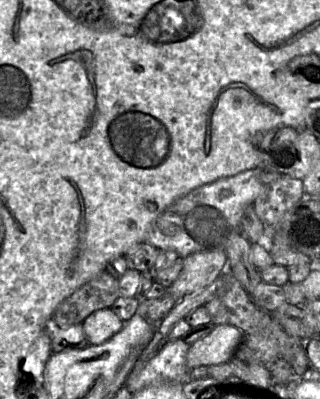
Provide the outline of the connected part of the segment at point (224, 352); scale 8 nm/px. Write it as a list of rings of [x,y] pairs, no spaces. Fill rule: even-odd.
[[[217,325],[213,330],[190,346],[186,364],[189,370],[200,366],[220,365],[229,362],[241,344],[241,330],[231,325]]]

